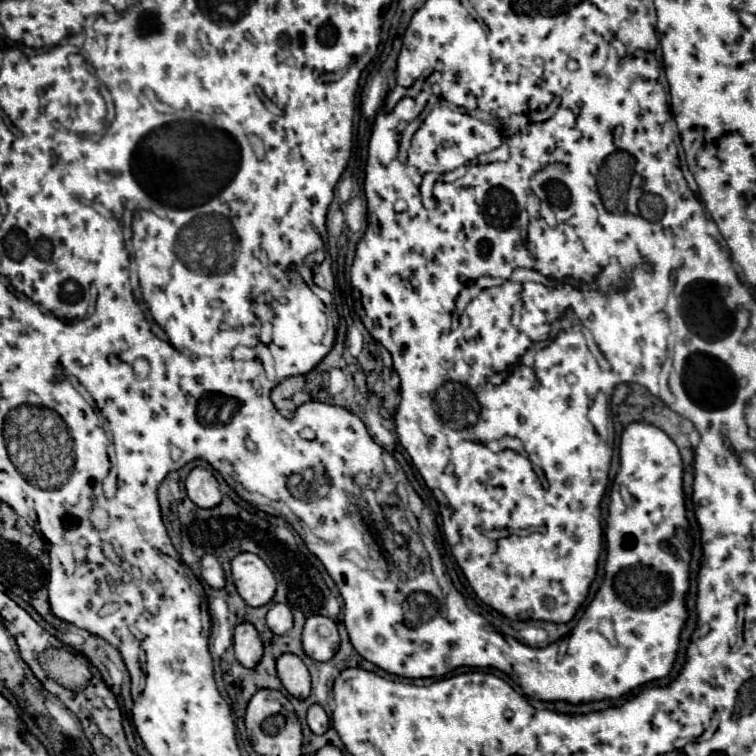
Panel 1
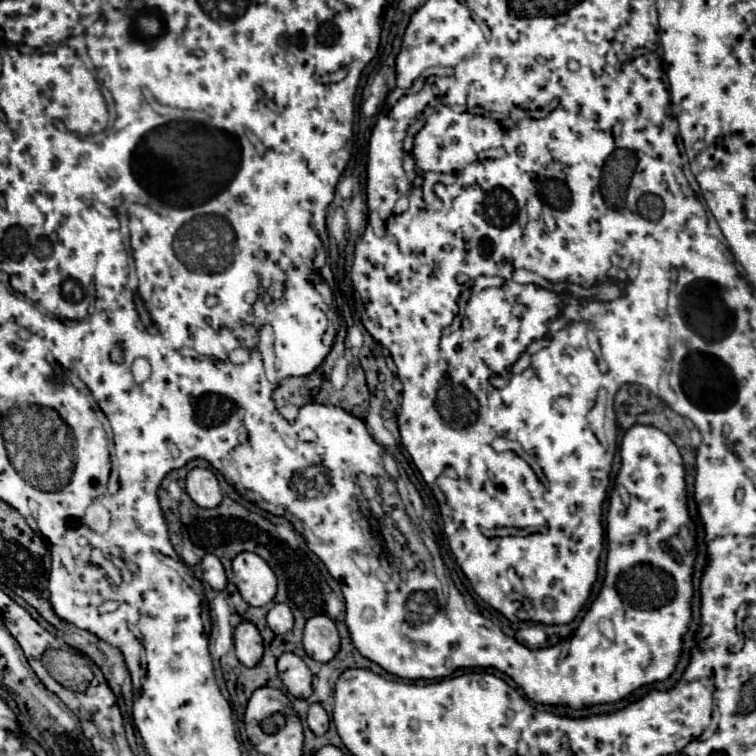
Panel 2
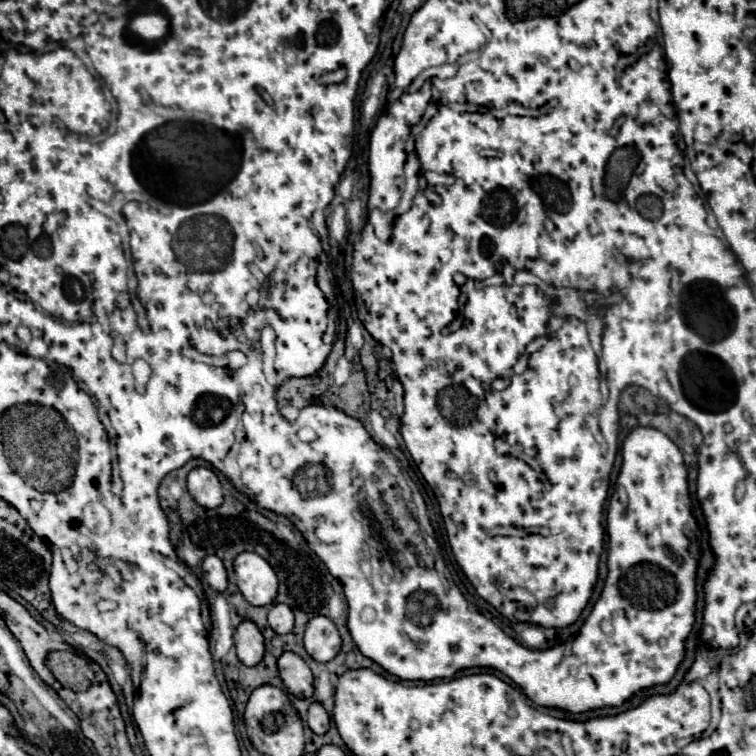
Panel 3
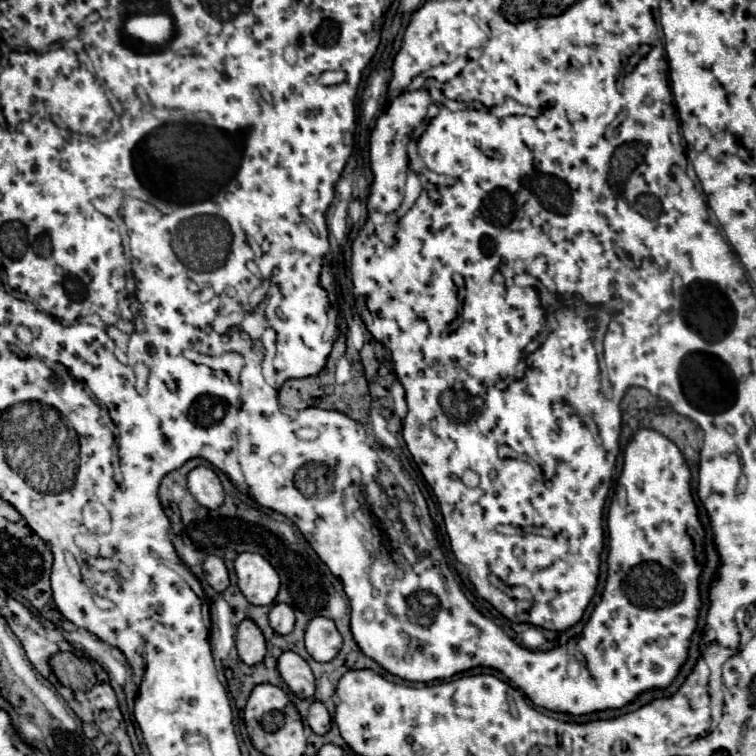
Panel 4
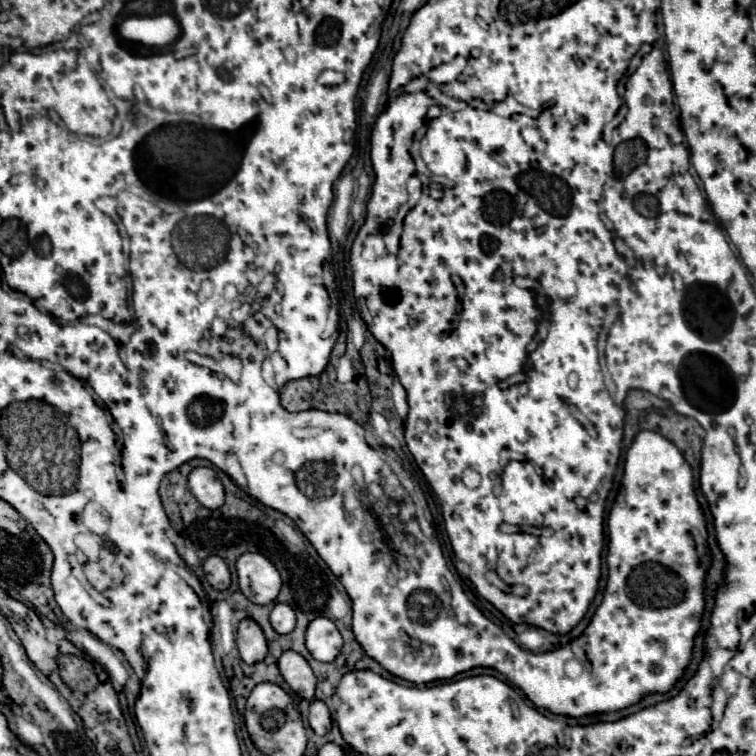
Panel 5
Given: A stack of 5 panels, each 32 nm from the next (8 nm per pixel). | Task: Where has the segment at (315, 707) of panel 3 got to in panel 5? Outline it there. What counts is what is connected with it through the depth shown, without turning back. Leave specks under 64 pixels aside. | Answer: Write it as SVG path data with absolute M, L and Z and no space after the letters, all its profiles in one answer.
M312 700L310 704L310 714L308 714L308 724L310 728L324 736L326 732L330 732L332 728L332 718L330 718L330 712L328 712L328 706L322 702L322 700Z

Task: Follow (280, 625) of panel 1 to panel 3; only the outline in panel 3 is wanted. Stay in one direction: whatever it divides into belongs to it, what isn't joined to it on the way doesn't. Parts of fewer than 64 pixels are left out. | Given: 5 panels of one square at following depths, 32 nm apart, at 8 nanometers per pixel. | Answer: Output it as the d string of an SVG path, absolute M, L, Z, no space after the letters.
M274 604L268 612L268 624L276 634L288 634L294 628L294 614L286 604Z

